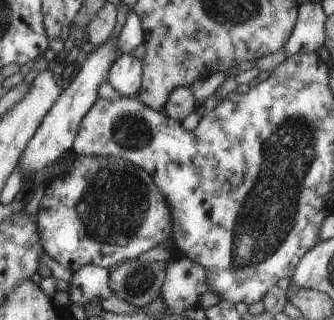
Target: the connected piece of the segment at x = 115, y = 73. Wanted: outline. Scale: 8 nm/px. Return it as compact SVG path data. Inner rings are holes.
M121 54L112 61L106 82L119 95L131 96L139 89L141 77L141 60L129 54Z

